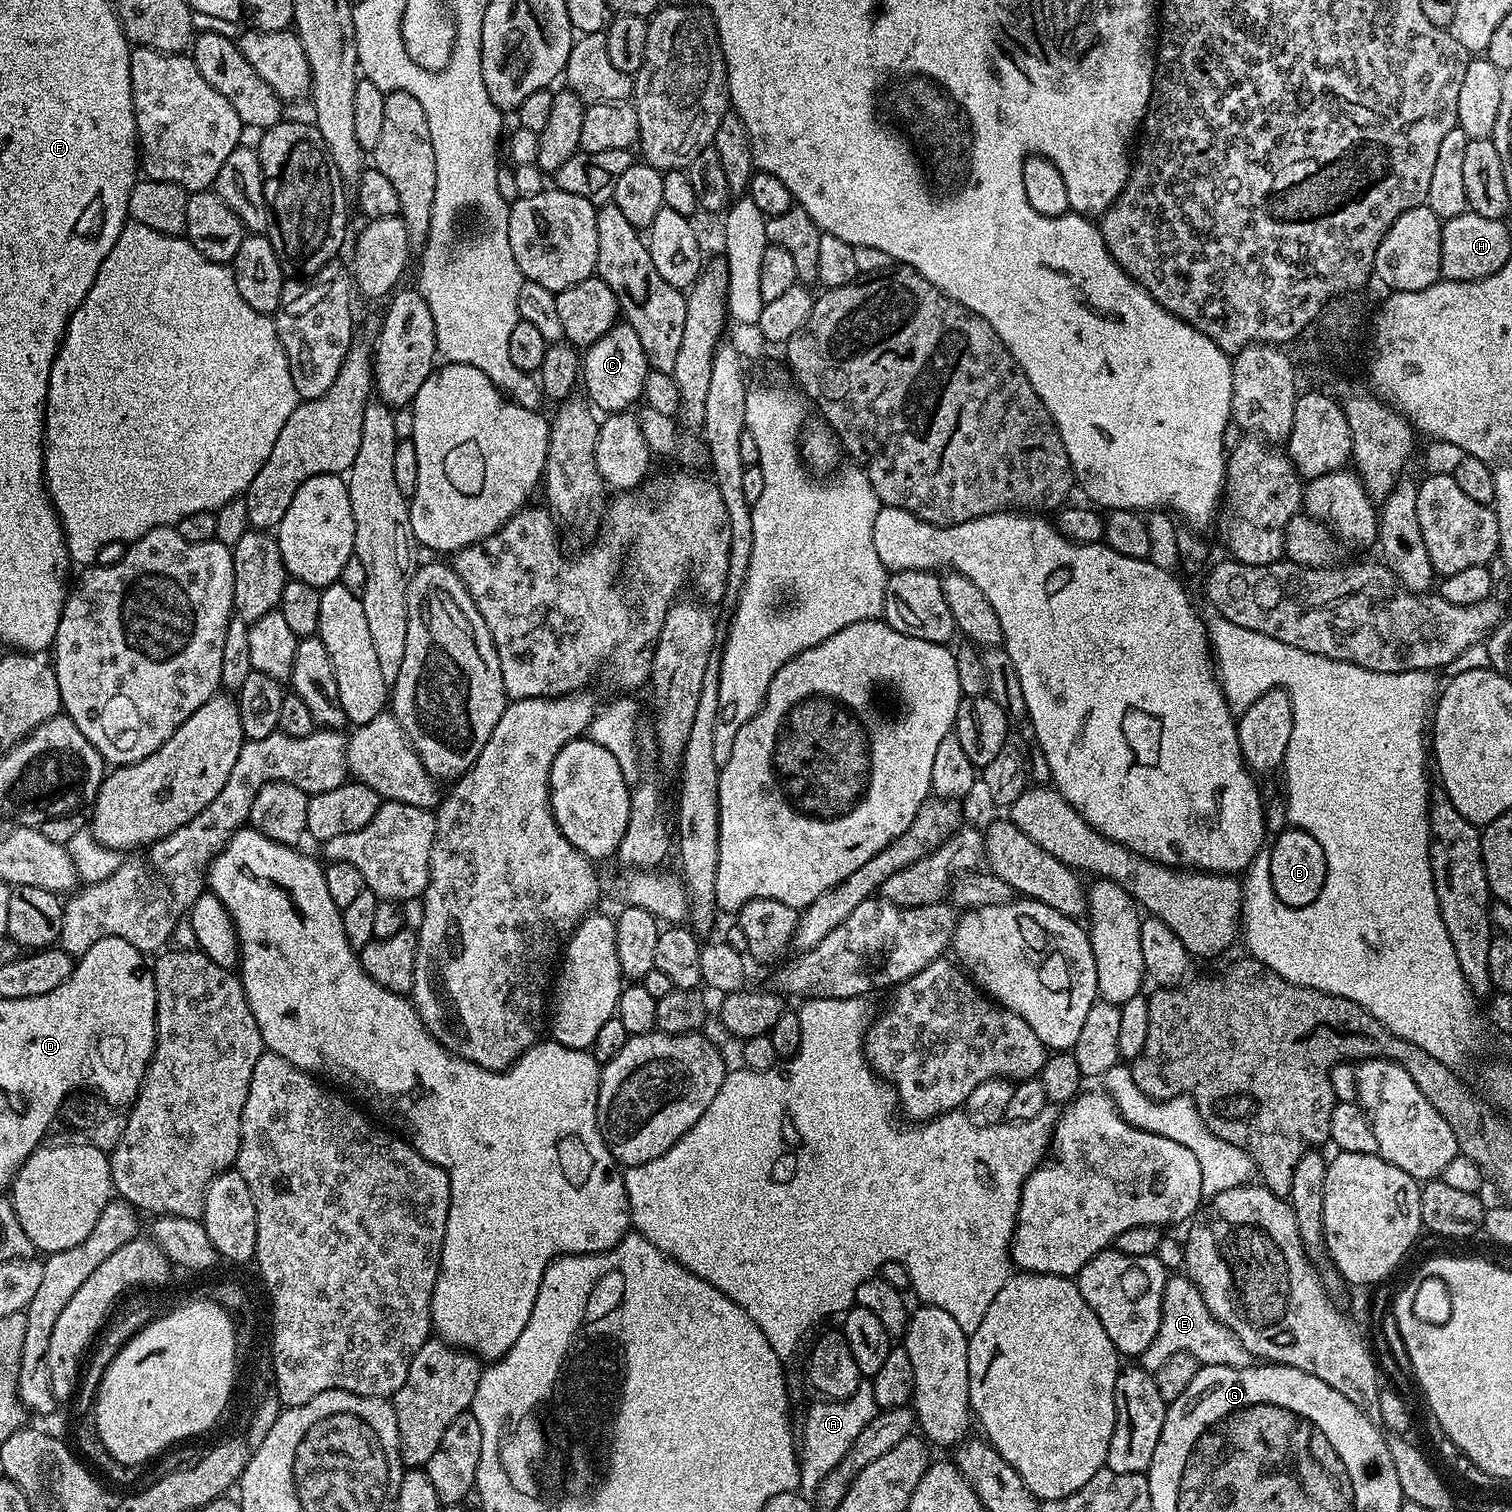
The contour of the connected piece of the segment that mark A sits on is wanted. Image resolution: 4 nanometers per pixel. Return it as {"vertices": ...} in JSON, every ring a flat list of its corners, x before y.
{"vertices":[[861,1382,858,1390,845,1400,829,1400,827,1398,817,1399,817,1404,812,1404,808,1408,808,1413,804,1416,804,1433,798,1436,798,1459,800,1461,800,1487,799,1491,803,1495,815,1497,818,1486,846,1458,846,1452,854,1446,854,1440,858,1434,862,1434,870,1422,877,1414,877,1406,874,1402,874,1390,871,1383]]}

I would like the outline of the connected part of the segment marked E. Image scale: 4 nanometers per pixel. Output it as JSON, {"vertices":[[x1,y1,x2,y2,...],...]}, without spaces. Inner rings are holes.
{"vertices":[[1172,1274,1169,1275,1164,1287,1160,1329,1151,1346,1138,1357,1138,1364,1139,1367,1155,1374,1162,1366,1162,1362,1166,1362,1166,1358,1179,1352,1190,1354,1202,1366,1213,1364,1243,1368,1246,1364,1246,1353,1238,1334,1234,1334,1234,1330,1230,1330,1225,1324,1213,1318,1206,1302,1202,1302,1202,1294,1187,1275]]}

